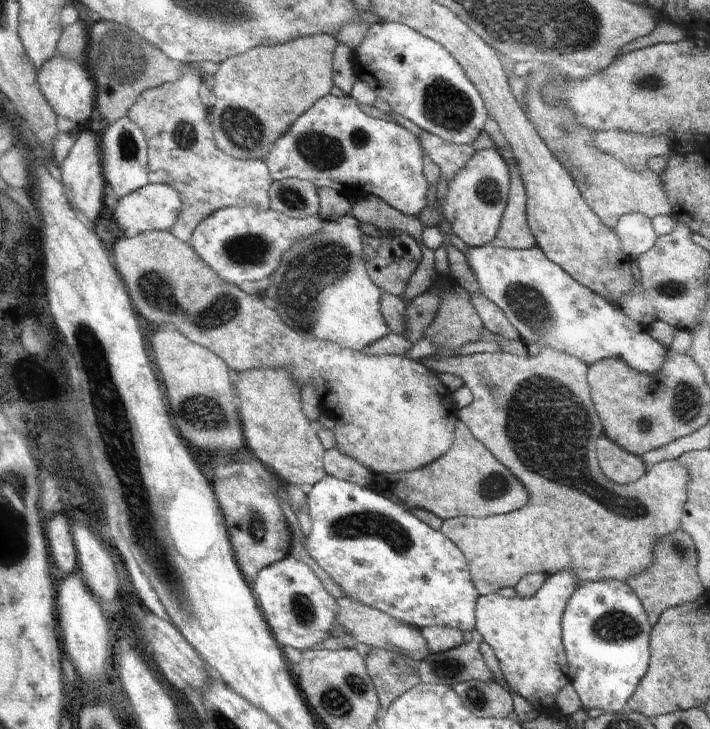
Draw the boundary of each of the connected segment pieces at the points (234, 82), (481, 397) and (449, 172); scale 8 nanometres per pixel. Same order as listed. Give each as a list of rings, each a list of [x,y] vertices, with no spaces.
[[[330,35],[298,37],[289,43],[271,47],[260,45],[219,63],[218,72],[213,74],[211,86],[216,96],[216,104],[212,106],[212,112],[208,116],[216,144],[220,144],[224,152],[240,160],[264,158],[272,143],[288,132],[301,114],[304,114],[317,100],[330,94],[330,88],[333,86],[333,52],[338,43]]]
[[[543,348],[538,356],[526,355],[519,357],[504,351],[497,353],[477,353],[473,355],[460,355],[451,357],[430,356],[423,357],[419,360],[428,370],[434,371],[436,374],[454,374],[460,376],[464,381],[464,385],[470,389],[473,394],[473,401],[467,407],[457,412],[457,418],[460,419],[470,432],[502,463],[518,480],[528,489],[530,502],[517,511],[512,511],[506,515],[494,515],[479,519],[476,517],[456,517],[446,519],[440,532],[447,536],[456,546],[464,553],[467,560],[469,571],[476,590],[481,595],[489,595],[498,592],[500,588],[510,586],[514,588],[524,575],[530,573],[544,573],[549,577],[556,574],[563,568],[574,567],[579,576],[580,586],[584,581],[599,581],[606,579],[618,579],[625,581],[631,576],[636,576],[645,568],[652,564],[653,548],[655,542],[660,537],[672,534],[679,528],[680,517],[683,514],[683,506],[687,499],[687,486],[691,480],[688,467],[682,464],[678,459],[663,460],[647,466],[644,476],[636,480],[635,483],[627,485],[617,485],[612,482],[600,468],[597,461],[597,440],[603,435],[603,426],[601,425],[599,416],[597,415],[594,403],[591,399],[589,384],[587,381],[586,366],[581,360],[570,356],[566,353],[559,353],[549,348]]]
[[[414,125],[409,131],[418,137],[421,147],[427,152],[430,160],[438,166],[440,172],[446,176],[448,182],[475,153],[472,145],[449,143],[422,130],[419,126]]]

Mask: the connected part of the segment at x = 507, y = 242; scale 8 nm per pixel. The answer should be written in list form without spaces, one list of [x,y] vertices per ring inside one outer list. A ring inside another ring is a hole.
[[[509,166],[511,185],[498,230],[488,245],[503,249],[527,249],[537,244],[526,216],[526,191],[519,168]]]

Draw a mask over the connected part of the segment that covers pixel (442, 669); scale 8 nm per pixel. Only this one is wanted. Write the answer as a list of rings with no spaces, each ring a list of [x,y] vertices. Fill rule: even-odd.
[[[472,641],[459,647],[441,653],[430,653],[419,662],[419,677],[421,682],[429,685],[446,685],[452,687],[455,684],[478,679],[481,681],[496,681],[492,672],[482,659],[479,644]]]

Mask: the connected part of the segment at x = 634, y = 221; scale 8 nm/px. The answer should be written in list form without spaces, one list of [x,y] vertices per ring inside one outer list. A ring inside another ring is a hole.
[[[636,212],[622,215],[614,230],[621,240],[621,249],[629,256],[630,261],[650,250],[658,237],[651,218]]]

